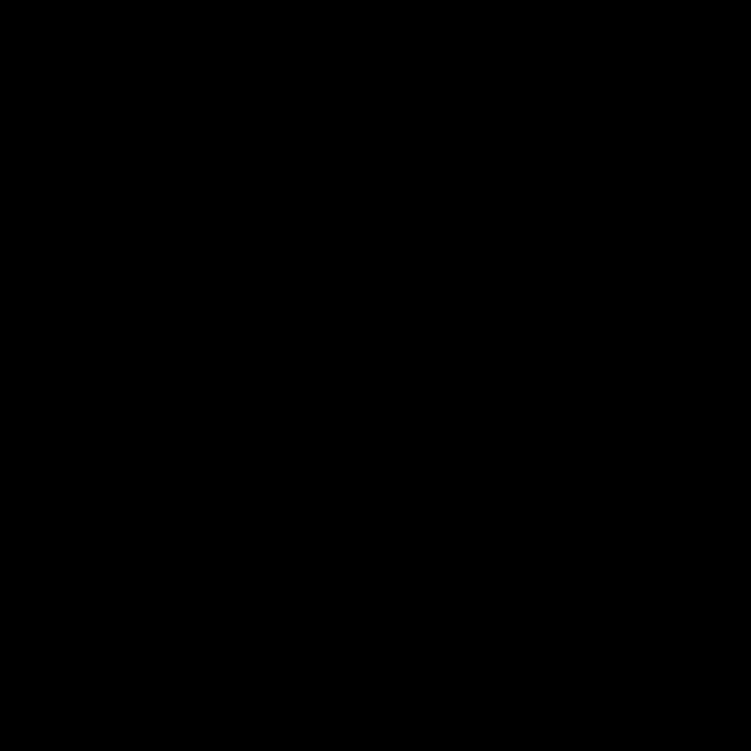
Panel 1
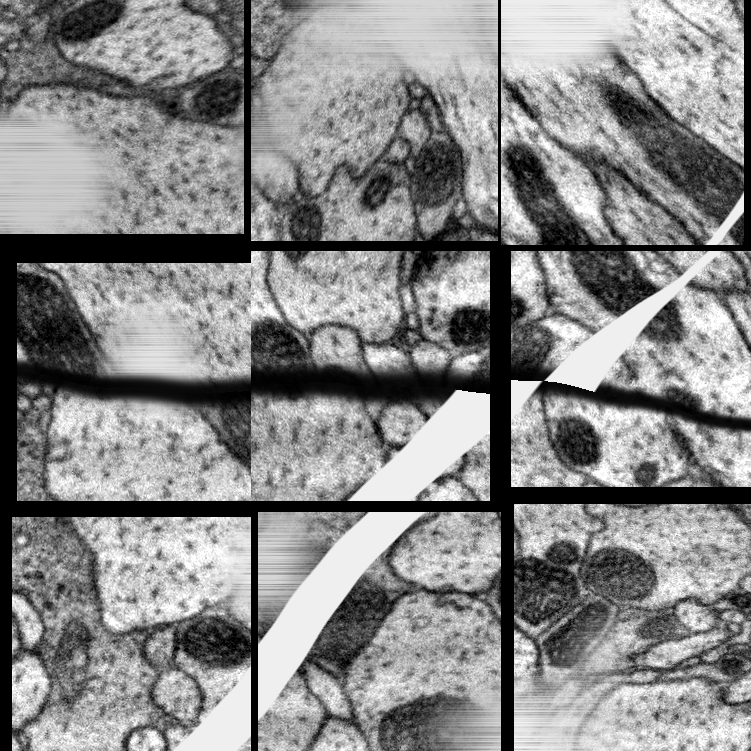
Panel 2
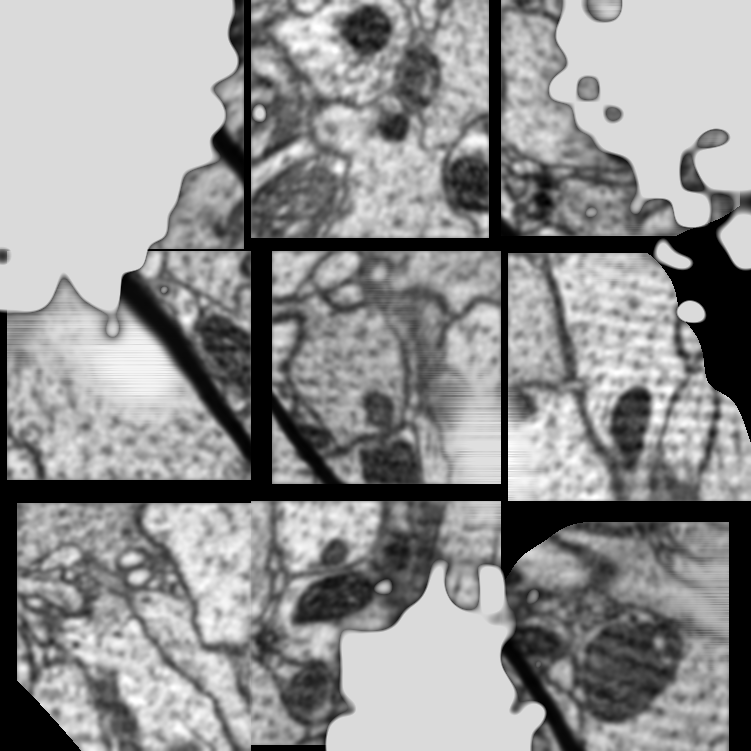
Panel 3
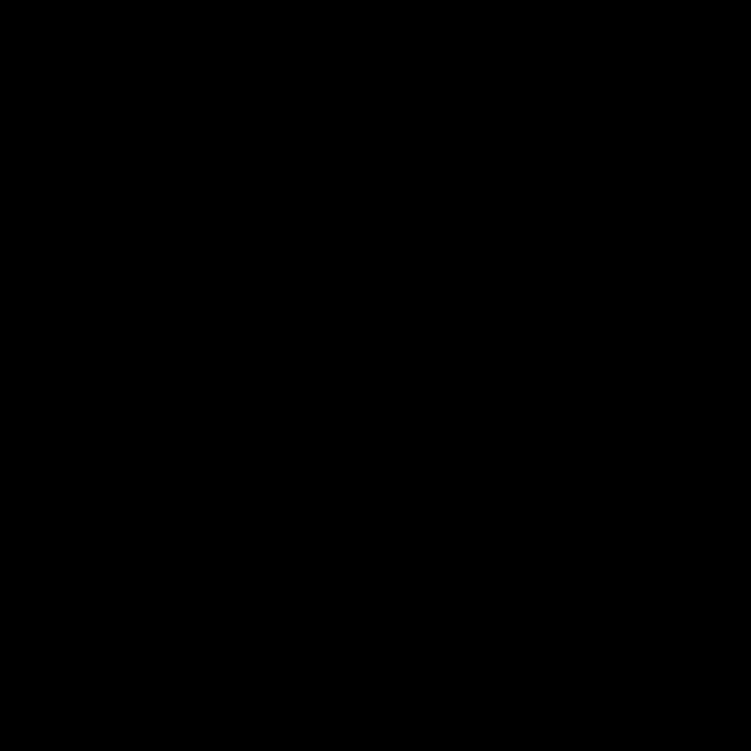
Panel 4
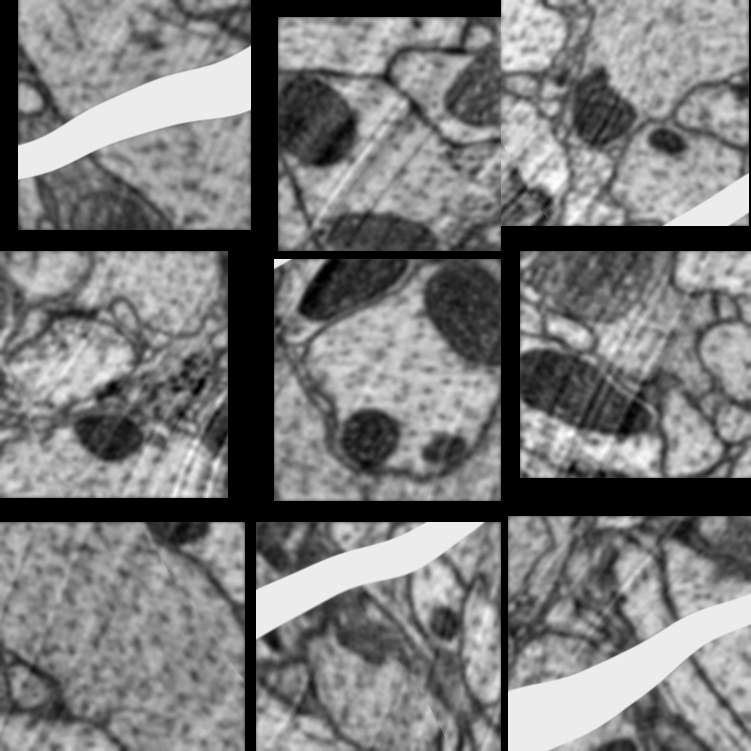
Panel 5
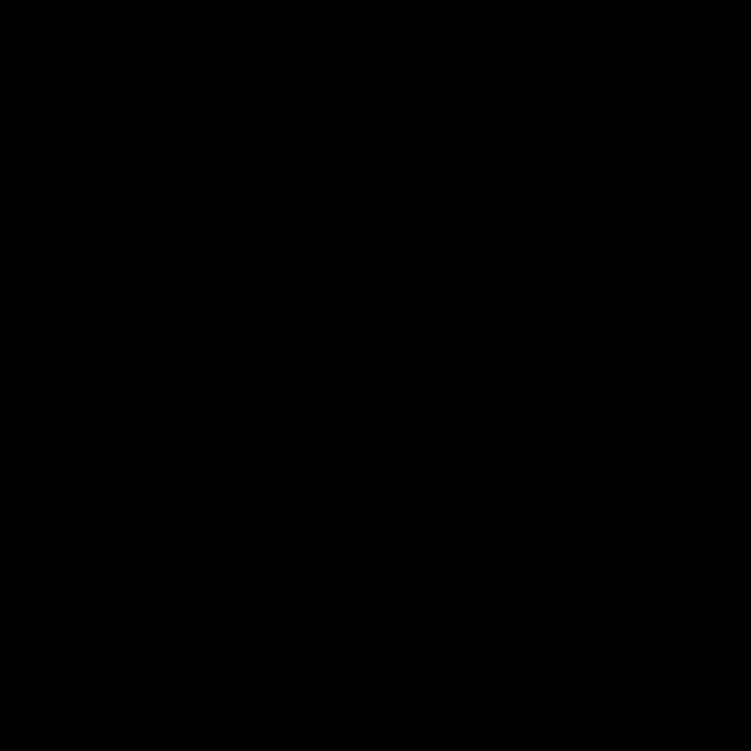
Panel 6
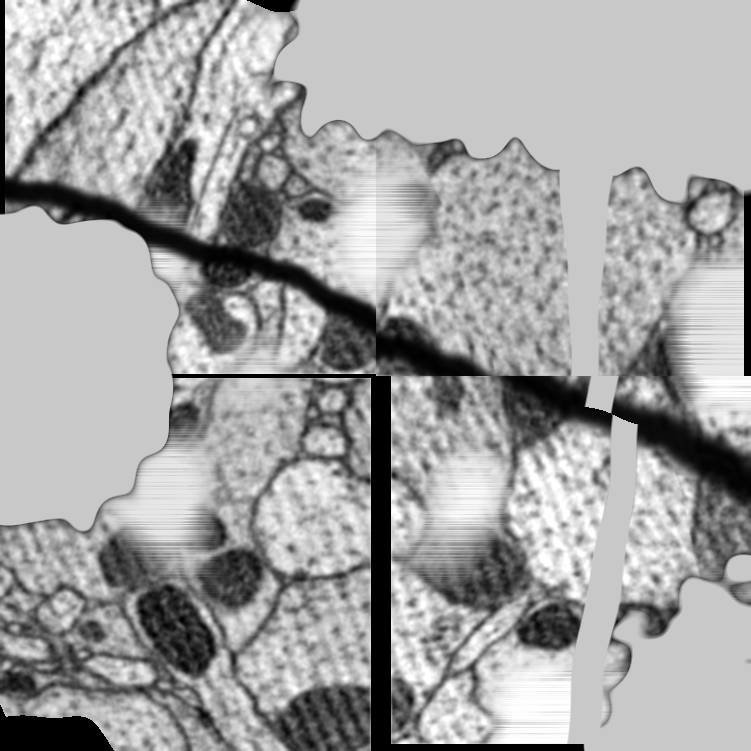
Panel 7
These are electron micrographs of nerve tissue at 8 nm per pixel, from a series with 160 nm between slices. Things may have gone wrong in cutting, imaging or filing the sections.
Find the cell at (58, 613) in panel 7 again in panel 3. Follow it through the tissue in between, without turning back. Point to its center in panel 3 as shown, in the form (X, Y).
(427, 6)

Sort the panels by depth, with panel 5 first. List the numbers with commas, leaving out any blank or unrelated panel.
5, 3, 7, 2

